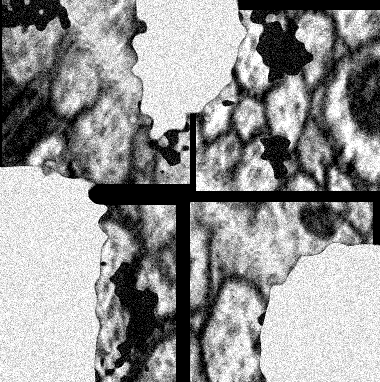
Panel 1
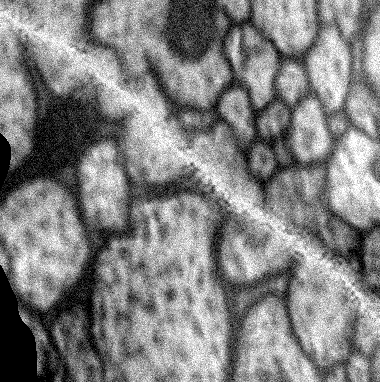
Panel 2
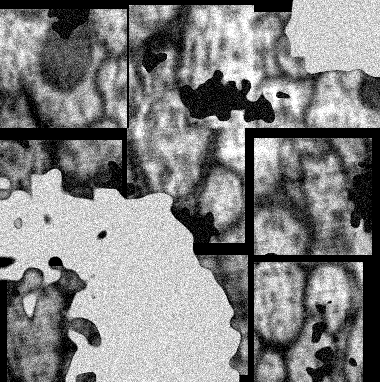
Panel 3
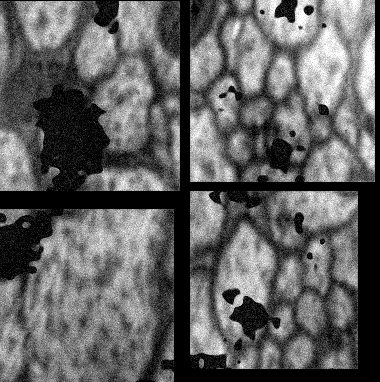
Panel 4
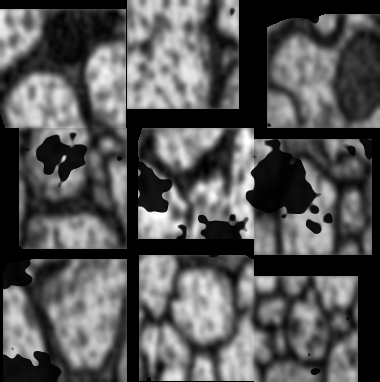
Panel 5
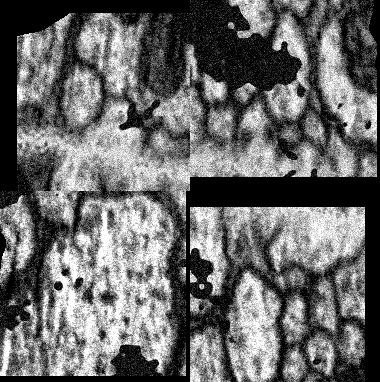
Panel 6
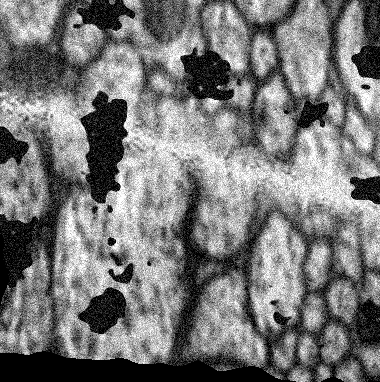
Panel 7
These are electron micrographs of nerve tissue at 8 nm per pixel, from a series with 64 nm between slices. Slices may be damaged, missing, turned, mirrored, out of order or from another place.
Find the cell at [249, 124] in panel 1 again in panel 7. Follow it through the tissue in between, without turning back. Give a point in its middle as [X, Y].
[264, 60]

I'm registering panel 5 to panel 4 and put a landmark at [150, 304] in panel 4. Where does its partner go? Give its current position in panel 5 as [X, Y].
[203, 63]

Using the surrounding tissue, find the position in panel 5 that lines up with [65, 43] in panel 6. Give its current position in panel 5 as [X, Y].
[122, 311]

